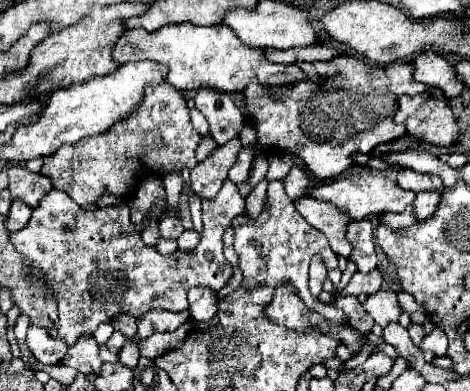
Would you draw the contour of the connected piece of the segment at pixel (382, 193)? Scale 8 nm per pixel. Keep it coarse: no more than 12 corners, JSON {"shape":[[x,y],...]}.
{"shape":[[363,172],[319,184],[307,196],[351,220],[401,212],[415,192]]}

